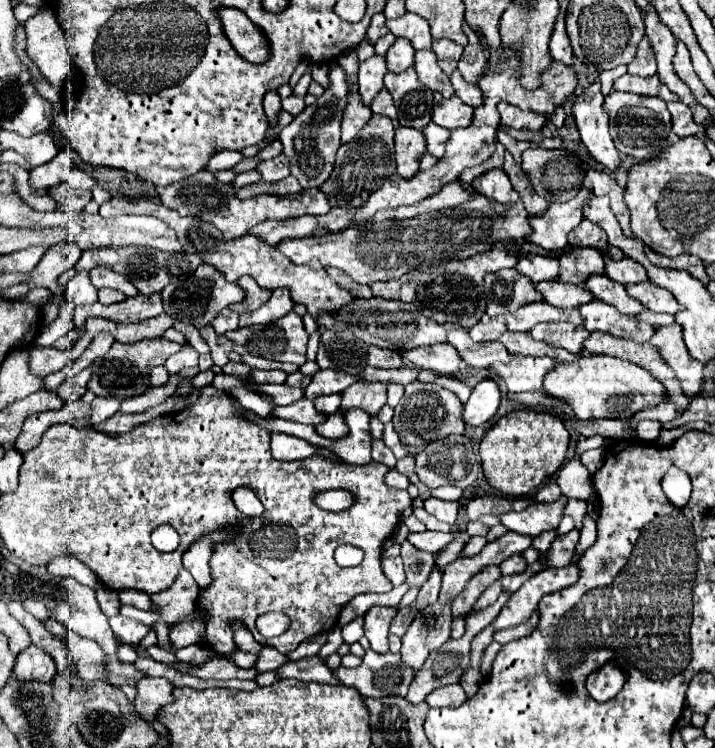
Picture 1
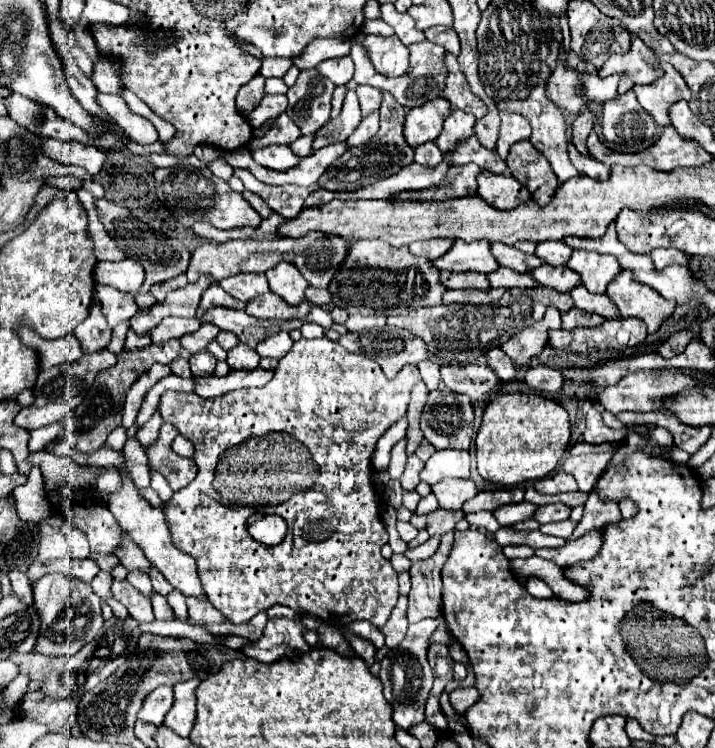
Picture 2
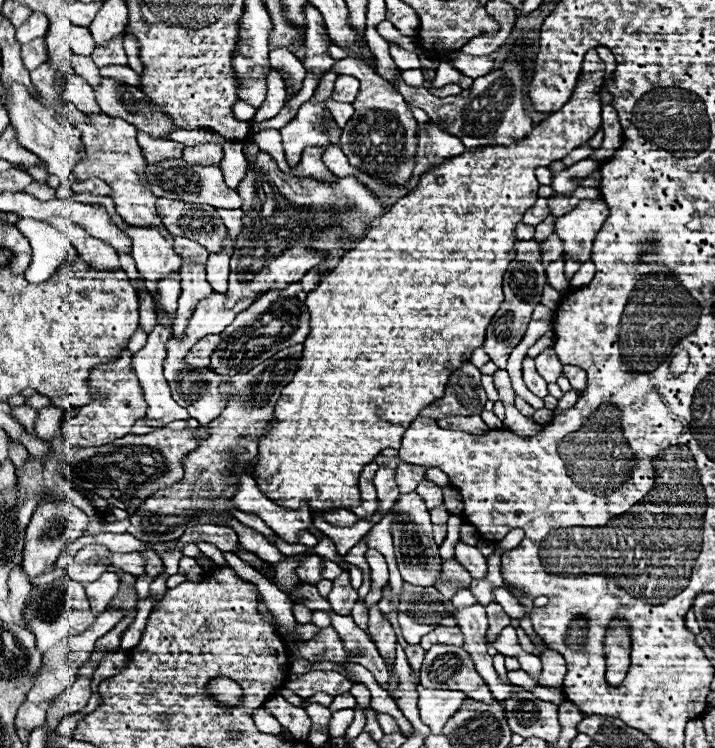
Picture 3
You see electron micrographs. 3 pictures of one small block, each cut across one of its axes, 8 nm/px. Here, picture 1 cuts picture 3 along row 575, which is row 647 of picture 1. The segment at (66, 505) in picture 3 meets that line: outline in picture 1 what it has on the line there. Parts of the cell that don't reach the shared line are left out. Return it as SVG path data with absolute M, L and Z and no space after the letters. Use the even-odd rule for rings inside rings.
M30 644L24 652L18 654L14 672L18 680L38 680L38 682L52 682L56 674L56 666L50 654L46 654L42 648Z

